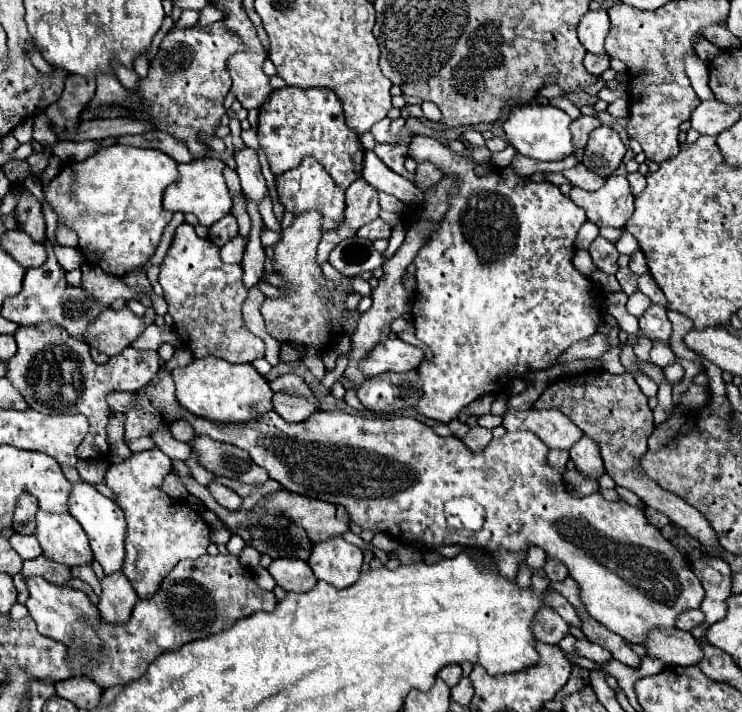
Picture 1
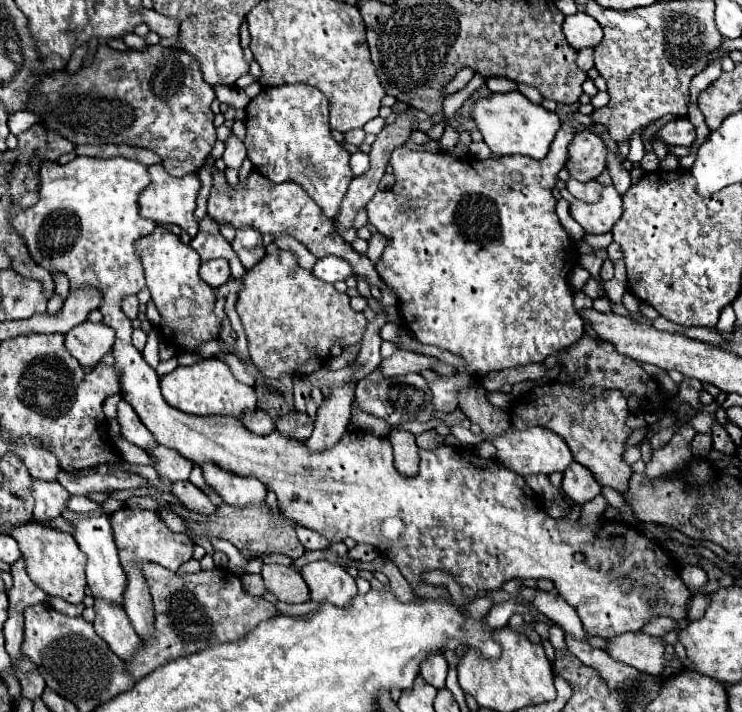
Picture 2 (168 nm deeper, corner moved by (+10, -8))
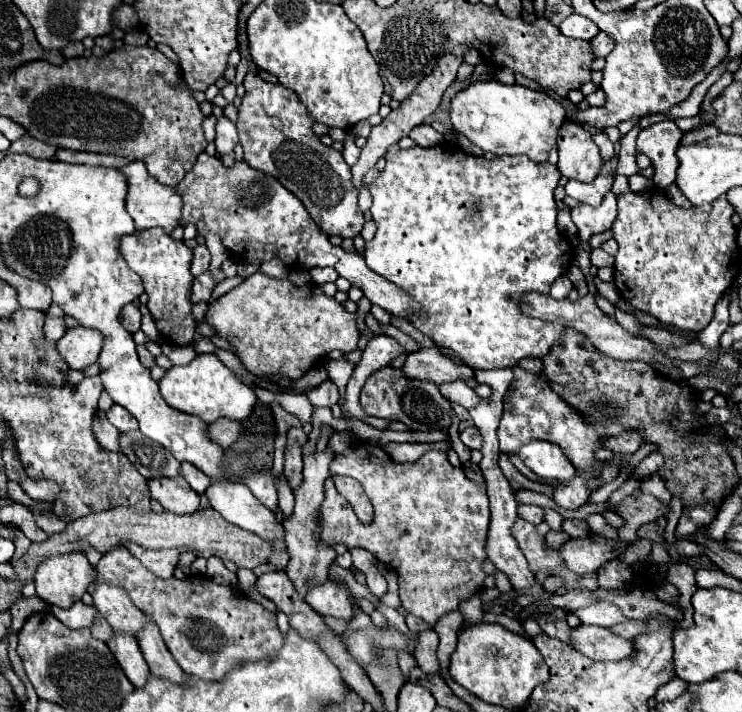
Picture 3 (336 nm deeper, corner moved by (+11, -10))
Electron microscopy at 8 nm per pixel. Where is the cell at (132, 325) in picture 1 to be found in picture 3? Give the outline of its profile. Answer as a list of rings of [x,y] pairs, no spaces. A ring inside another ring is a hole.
[[[70,328],[66,334],[58,340],[58,352],[74,370],[84,370],[90,364],[98,360],[98,354],[102,350],[102,334],[92,328]]]

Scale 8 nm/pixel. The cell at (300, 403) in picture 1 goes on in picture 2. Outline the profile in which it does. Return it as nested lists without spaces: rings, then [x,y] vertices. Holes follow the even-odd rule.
[[[249,410],[249,412],[245,412],[245,414],[241,416],[241,424],[243,424],[249,432],[261,434],[261,436],[275,430],[269,414],[263,412],[263,410]]]

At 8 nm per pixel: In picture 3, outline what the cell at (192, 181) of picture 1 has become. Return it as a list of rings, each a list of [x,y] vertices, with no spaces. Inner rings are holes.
[[[132,162],[124,168],[120,168],[128,176],[128,198],[126,198],[126,210],[132,216],[136,230],[148,230],[154,226],[164,228],[168,234],[180,226],[182,220],[182,196],[166,184],[160,184],[156,178],[152,178],[144,166],[144,162]]]

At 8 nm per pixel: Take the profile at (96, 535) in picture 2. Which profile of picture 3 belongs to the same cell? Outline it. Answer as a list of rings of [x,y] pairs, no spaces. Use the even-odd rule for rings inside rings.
[[[98,578],[94,580],[94,586],[94,608],[108,620],[108,624],[114,630],[130,632],[136,636],[136,632],[144,626],[144,614],[128,598],[128,592],[120,586],[106,584]]]

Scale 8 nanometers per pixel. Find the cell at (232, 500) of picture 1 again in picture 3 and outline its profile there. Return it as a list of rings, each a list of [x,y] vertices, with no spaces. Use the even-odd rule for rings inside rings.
[[[182,476],[176,478],[152,478],[148,480],[150,494],[156,498],[164,510],[172,514],[194,514],[200,510],[200,496],[184,482]]]

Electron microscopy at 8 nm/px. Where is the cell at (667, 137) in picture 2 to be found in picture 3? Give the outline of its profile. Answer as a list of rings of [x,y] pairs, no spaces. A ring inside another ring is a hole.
[[[664,120],[658,124],[652,124],[644,130],[640,130],[636,146],[642,154],[646,154],[656,172],[654,172],[654,184],[658,188],[668,188],[676,180],[676,170],[678,170],[678,160],[676,160],[676,150],[680,146],[684,132],[676,126],[672,120]]]

